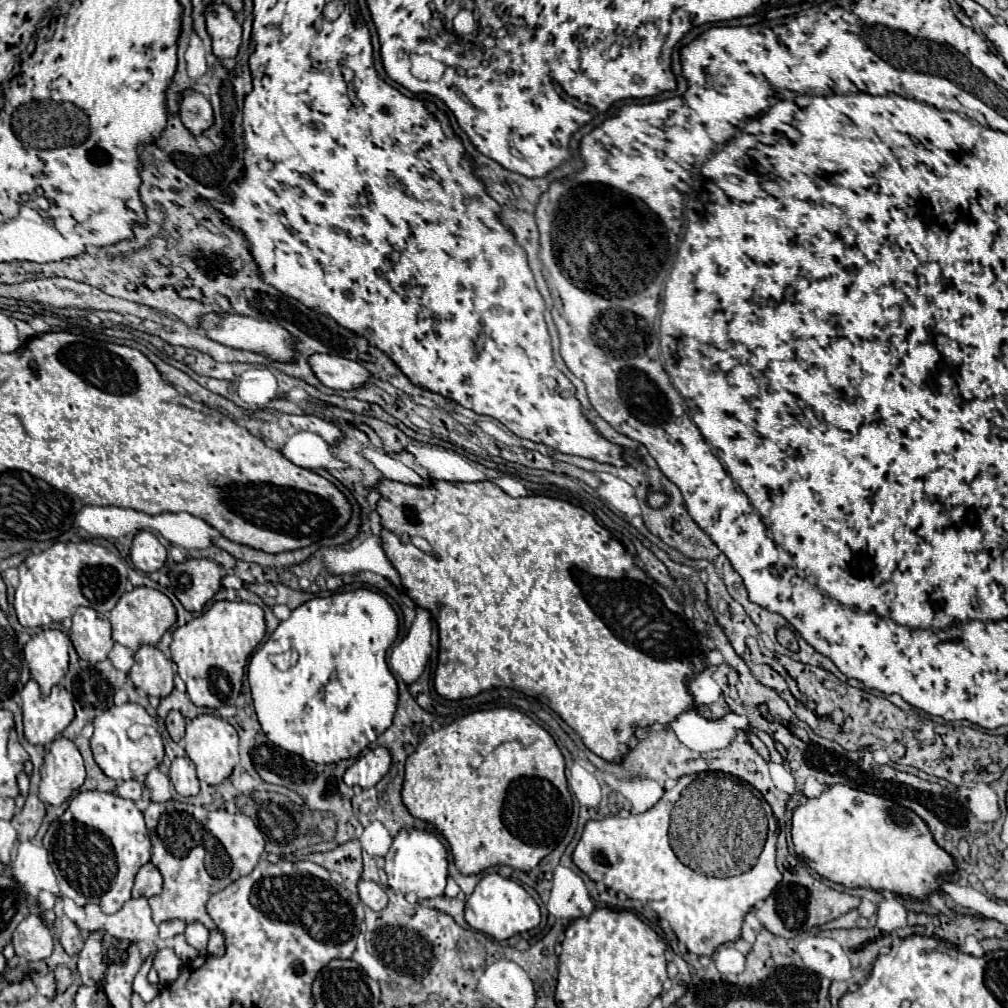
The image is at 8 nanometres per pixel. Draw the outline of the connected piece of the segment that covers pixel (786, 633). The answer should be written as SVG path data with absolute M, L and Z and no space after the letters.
M781 626L781 628L777 630L777 642L779 642L781 646L793 650L793 652L799 650L799 646L797 646L797 638L795 638L793 630L789 630L787 626Z

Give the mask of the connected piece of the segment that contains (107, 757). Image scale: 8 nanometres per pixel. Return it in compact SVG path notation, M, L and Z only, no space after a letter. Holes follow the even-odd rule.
M127 702L113 706L95 718L95 732L90 739L90 747L97 766L113 780L127 780L145 776L151 768L157 768L163 760L163 742L157 732L157 722L151 718L143 706ZM137 728L139 734L133 738L131 730Z

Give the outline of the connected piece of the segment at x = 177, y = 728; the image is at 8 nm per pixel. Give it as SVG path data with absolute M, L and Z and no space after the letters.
M171 710L165 722L167 722L167 732L169 732L169 736L171 736L175 742L179 742L179 740L185 736L185 718L181 716L181 712Z

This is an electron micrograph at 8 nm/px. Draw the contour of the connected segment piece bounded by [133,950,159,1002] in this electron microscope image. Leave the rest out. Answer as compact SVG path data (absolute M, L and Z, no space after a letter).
M155 950L149 952L149 956L145 959L142 967L139 970L139 974L135 976L133 980L133 990L145 1000L145 1002L151 1002L157 994L159 994L159 986L153 986L147 982L147 975L152 967L153 957L155 955Z

